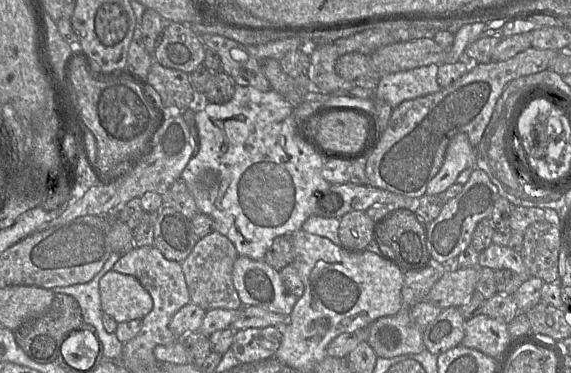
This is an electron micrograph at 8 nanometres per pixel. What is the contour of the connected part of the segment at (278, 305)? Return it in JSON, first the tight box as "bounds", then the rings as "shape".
{"bounds":[232,255,298,316],"shape":[[[239,255],[233,265],[232,280],[243,306],[259,306],[289,316],[298,300],[286,290],[280,271],[263,260]]]}

